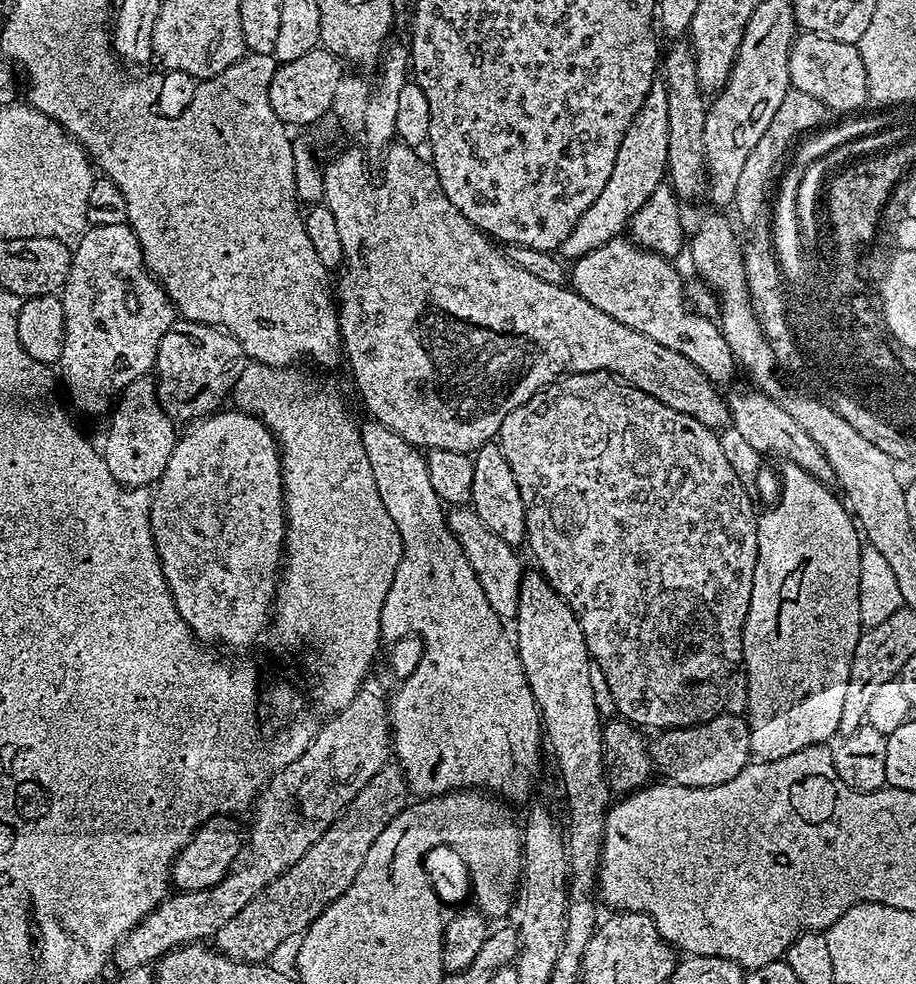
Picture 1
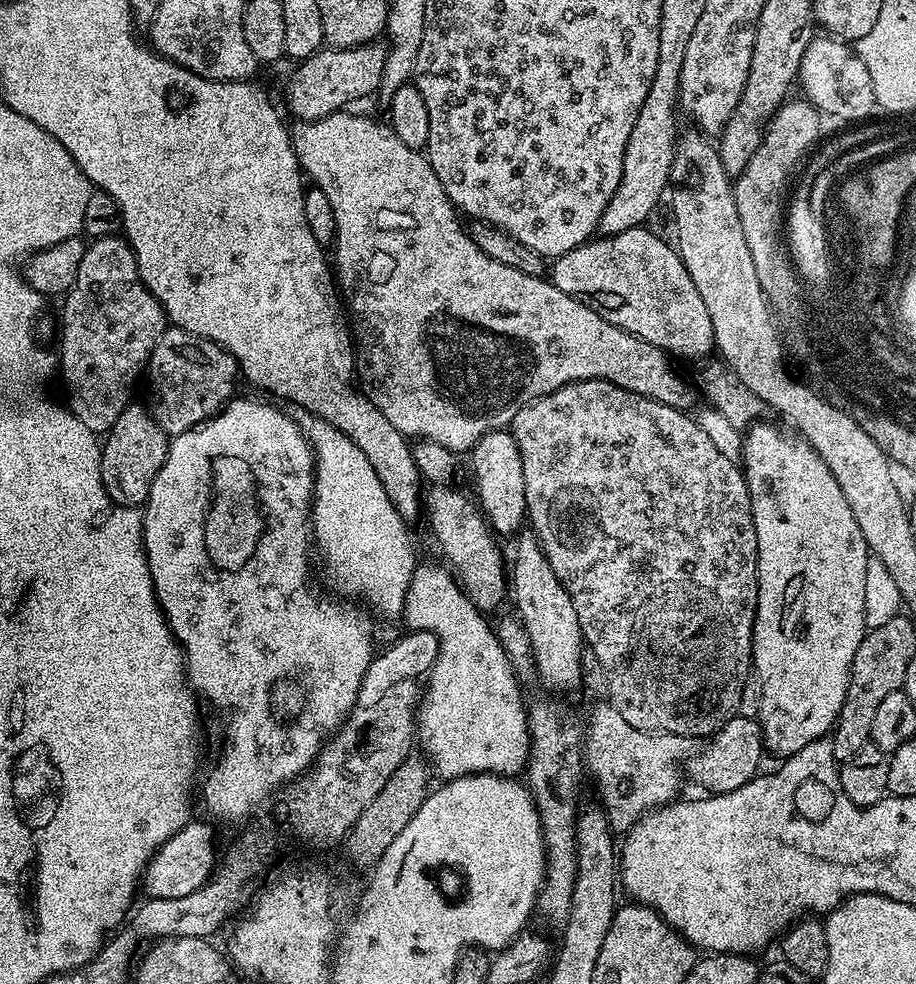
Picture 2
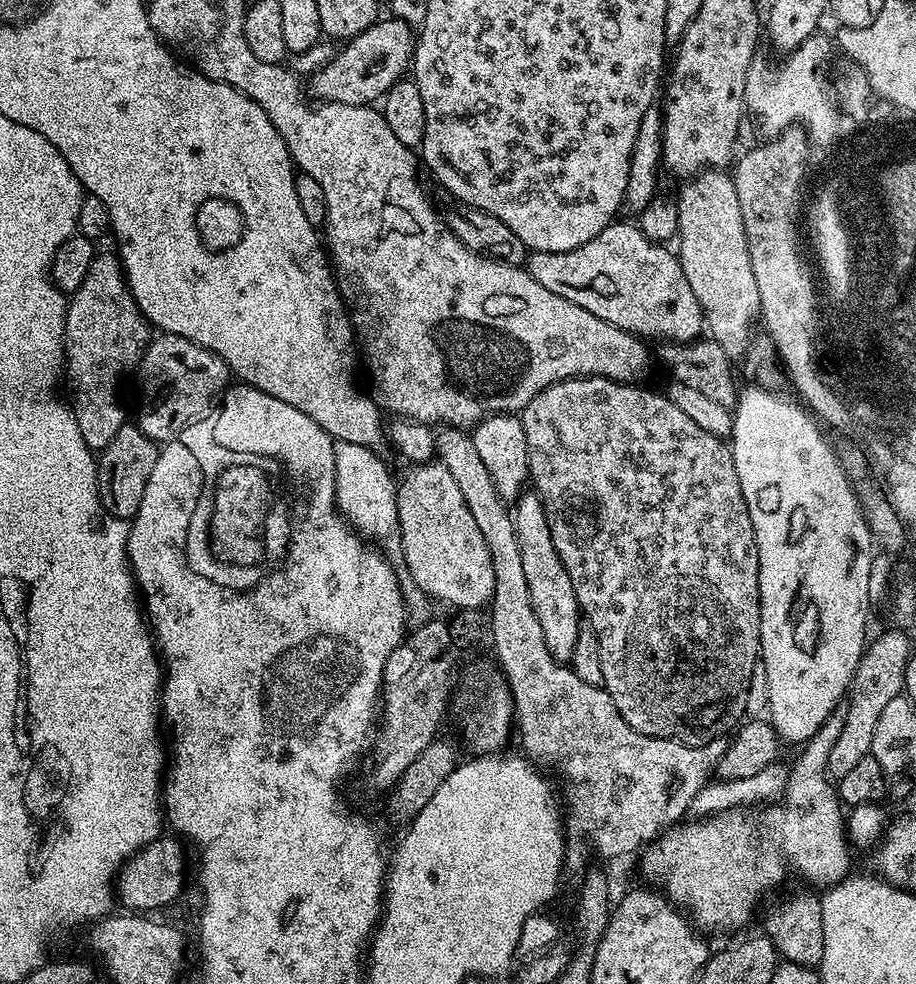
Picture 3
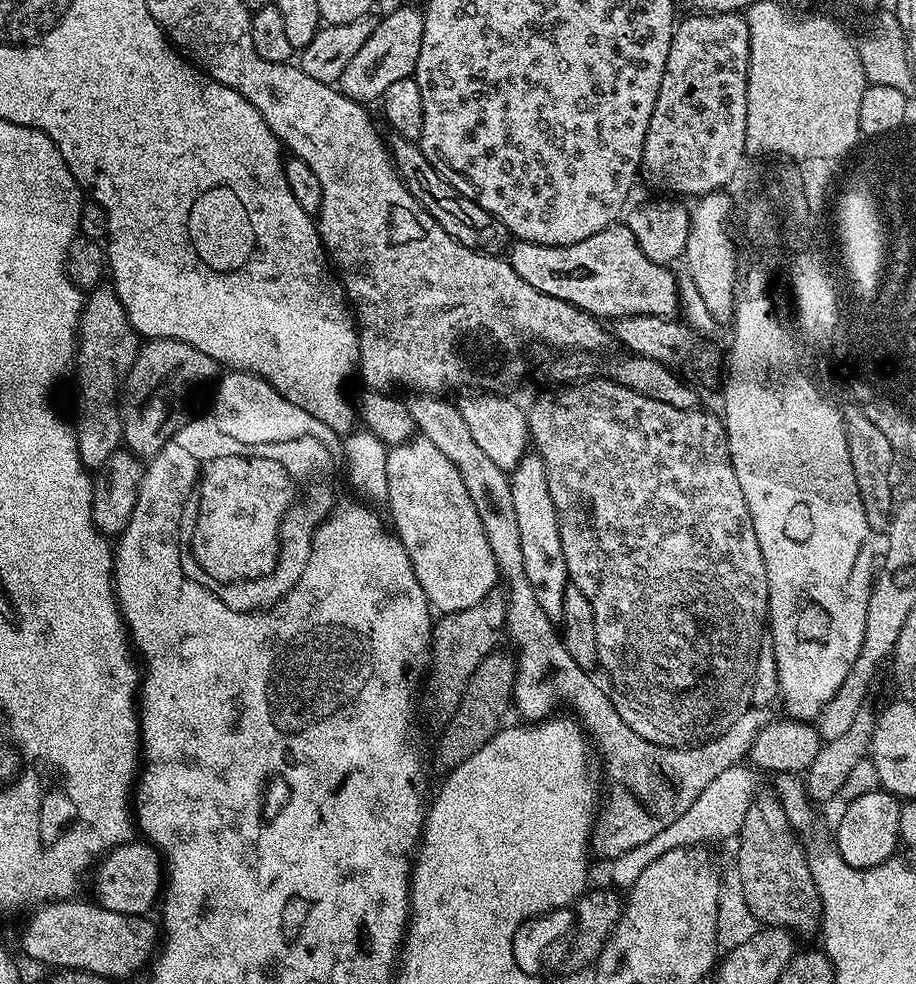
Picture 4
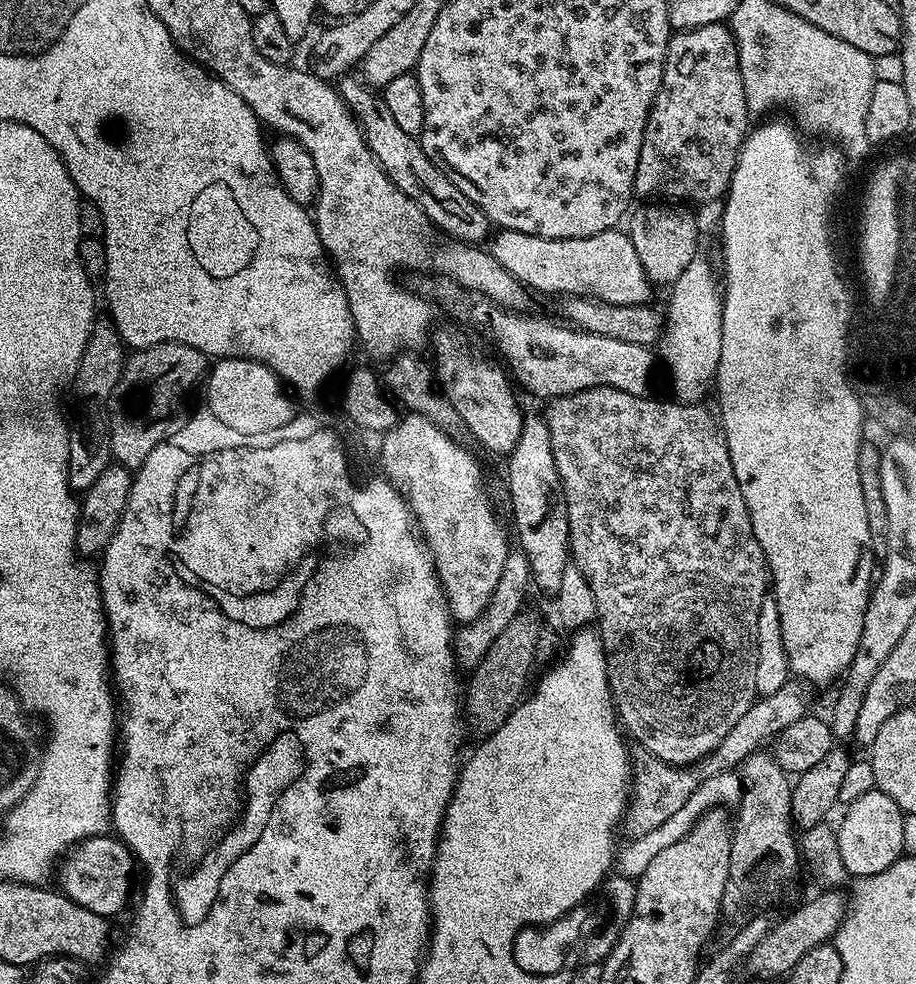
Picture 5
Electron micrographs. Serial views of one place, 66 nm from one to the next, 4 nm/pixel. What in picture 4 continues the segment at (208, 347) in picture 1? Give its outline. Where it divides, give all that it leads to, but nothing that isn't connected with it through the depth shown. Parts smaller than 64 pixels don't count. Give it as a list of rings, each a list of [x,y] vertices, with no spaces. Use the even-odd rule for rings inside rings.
[[[148,340],[141,343],[118,400],[120,425],[124,431],[123,447],[141,458],[155,456],[160,447],[182,427],[180,396],[206,383],[217,372],[214,358],[202,354],[202,350],[194,350],[194,346],[186,346],[186,342]]]

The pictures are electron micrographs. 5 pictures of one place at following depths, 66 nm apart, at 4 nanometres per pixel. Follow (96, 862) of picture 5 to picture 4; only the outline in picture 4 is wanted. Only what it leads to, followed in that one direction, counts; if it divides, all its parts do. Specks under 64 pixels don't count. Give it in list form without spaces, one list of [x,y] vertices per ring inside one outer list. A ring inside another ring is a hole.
[[[140,838],[119,844],[117,848],[107,849],[104,855],[99,857],[95,872],[96,881],[92,884],[93,890],[96,891],[95,903],[106,910],[114,910],[127,916],[147,917],[148,911],[155,904],[157,907],[166,879],[166,869],[160,851]]]

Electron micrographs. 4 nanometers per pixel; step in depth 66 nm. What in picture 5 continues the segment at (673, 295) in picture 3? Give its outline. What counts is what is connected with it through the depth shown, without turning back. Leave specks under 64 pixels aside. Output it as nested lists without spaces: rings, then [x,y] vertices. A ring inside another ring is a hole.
[[[506,228],[491,237],[490,251],[498,266],[502,266],[502,270],[506,270],[515,280],[519,280],[525,289],[533,293],[549,292],[550,295],[556,296],[555,298],[588,296],[592,300],[610,302],[614,306],[647,304],[653,299],[651,296],[654,284],[644,272],[642,261],[634,250],[634,243],[624,230],[611,228],[590,238],[538,238],[534,234],[522,234],[518,230]]]

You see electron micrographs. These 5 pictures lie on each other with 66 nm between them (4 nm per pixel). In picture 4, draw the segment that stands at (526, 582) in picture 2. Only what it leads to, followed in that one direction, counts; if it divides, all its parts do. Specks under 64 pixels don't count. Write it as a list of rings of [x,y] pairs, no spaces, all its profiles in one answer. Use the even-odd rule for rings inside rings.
[[[535,450],[529,451],[518,462],[518,466],[510,473],[512,493],[514,494],[514,510],[518,517],[518,530],[522,541],[522,568],[526,570],[526,578],[534,590],[534,598],[538,598],[538,606],[546,610],[546,618],[560,622],[563,618],[563,596],[570,585],[566,558],[562,555],[562,537],[558,535],[558,514],[554,510],[554,498],[550,498],[550,485],[546,483],[546,466],[542,466],[542,458]]]

